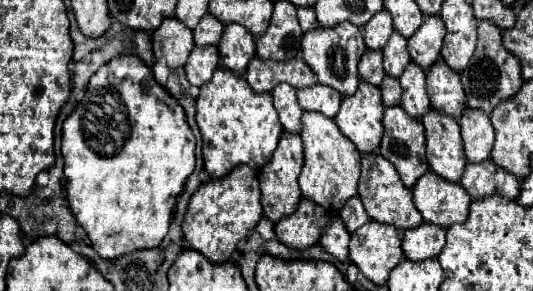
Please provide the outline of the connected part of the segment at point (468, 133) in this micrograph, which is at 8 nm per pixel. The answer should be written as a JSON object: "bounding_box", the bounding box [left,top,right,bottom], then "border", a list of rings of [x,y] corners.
{"bounding_box":[458,107,494,163],"border":[[[466,107],[458,123],[462,129],[462,141],[468,161],[480,163],[484,159],[490,159],[490,151],[494,145],[494,129],[490,123],[490,115]]]}

